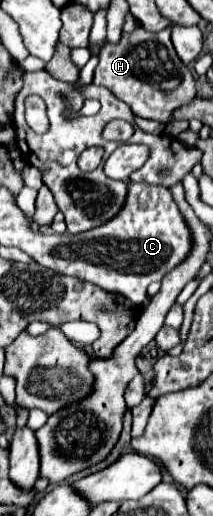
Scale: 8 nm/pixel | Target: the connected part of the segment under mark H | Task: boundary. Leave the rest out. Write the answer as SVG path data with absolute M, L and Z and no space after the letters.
M135 28L131 34L123 32L119 44L105 44L99 52L99 64L95 68L95 86L103 86L123 100L135 116L171 122L171 112L195 98L195 78L191 70L179 60L171 44L171 30L147 32Z

